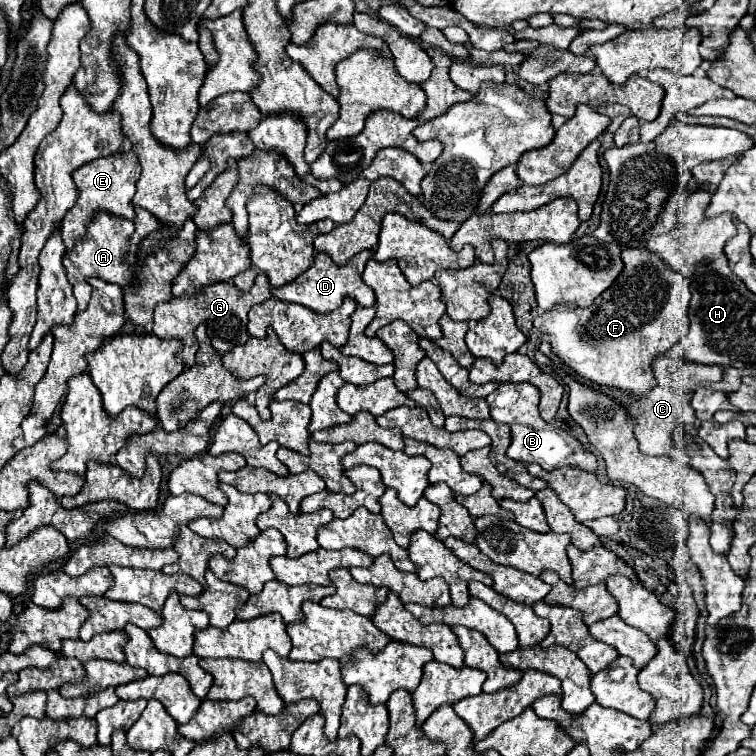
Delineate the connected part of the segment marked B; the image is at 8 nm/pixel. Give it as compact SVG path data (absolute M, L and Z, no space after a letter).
M500 384L494 394L486 398L490 406L490 414L496 422L510 426L510 446L508 446L508 458L518 462L536 462L544 470L554 470L562 466L574 466L582 468L586 472L596 472L596 456L586 450L574 436L570 436L566 430L560 430L548 422L544 422L538 414L538 402L540 392L532 384Z

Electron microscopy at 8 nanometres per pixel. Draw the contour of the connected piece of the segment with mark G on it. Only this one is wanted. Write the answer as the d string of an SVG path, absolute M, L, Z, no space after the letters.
M260 274L254 282L254 286L248 290L248 292L242 292L238 290L234 284L228 284L228 282L218 282L218 284L212 284L208 288L204 288L202 292L198 292L194 298L172 298L170 302L162 302L156 306L154 310L154 334L162 340L168 340L168 338L178 338L182 342L182 348L178 350L178 358L184 362L184 366L192 366L194 364L194 354L198 350L198 342L194 338L194 330L200 326L200 324L206 324L206 330L208 330L208 336L212 340L212 346L220 352L220 354L226 354L230 352L234 346L242 346L248 342L248 330L246 330L246 324L248 324L248 310L254 306L254 304L260 304L264 302L266 298L270 298L272 292L270 292L270 282L264 274Z

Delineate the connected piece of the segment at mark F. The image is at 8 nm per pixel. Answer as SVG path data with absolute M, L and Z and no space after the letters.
M626 248L622 252L624 272L622 276L606 290L590 308L576 306L554 306L552 310L540 314L534 320L534 326L550 336L552 352L570 366L578 376L596 386L618 388L634 398L644 398L650 388L654 388L652 360L666 354L680 338L688 334L688 302L690 302L690 282L670 270L656 254L650 254L646 248Z

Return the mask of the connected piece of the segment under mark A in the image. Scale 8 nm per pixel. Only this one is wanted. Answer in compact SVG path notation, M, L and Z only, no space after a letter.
M96 212L94 222L88 224L86 240L78 242L72 252L64 254L64 268L70 278L70 284L74 286L74 296L78 300L78 312L82 312L90 300L90 284L86 278L102 278L118 286L130 284L132 268L130 268L130 262L124 260L124 256L130 250L132 232L134 232L134 222L106 214L106 212Z

